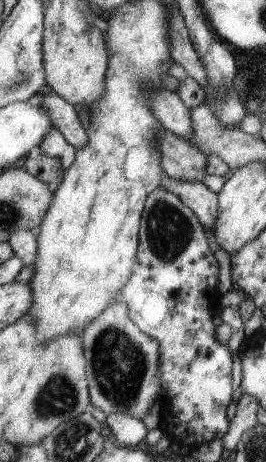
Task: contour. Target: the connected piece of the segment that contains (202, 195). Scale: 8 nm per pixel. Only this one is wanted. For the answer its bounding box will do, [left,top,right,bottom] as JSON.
[160,175,218,229]

